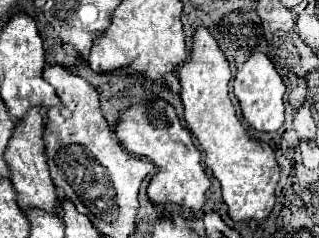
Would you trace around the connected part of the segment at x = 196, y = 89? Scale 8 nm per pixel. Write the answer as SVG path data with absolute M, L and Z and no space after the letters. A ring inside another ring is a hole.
M199 28L193 38L191 58L179 66L181 102L185 106L185 120L187 120L189 130L195 134L201 148L205 150L205 164L209 166L213 176L221 182L221 194L223 194L223 202L229 208L229 216L235 222L243 222L243 220L263 222L263 220L267 220L267 216L271 214L271 210L275 206L275 186L279 182L279 164L275 160L273 148L251 138L249 132L245 130L245 126L241 124L241 120L237 118L235 106L231 104L231 100L227 96L229 94L229 80L231 80L229 62L225 60L223 52L219 50L215 38L207 32L207 28Z

